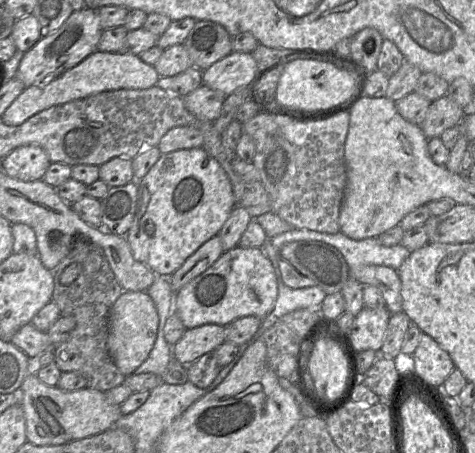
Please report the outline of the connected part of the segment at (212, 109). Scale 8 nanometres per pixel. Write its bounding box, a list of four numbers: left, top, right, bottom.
[183,85,226,122]

